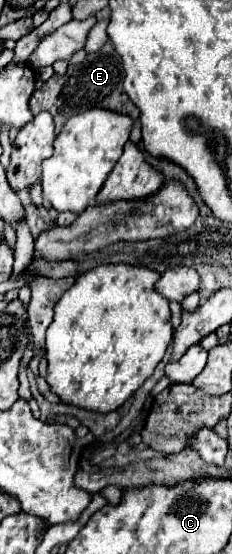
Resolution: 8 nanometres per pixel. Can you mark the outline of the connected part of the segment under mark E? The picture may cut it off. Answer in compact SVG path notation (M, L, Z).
M106 42L98 52L88 54L80 66L68 66L68 72L64 76L54 74L40 90L36 90L30 96L30 110L32 114L48 110L54 116L56 132L64 128L70 116L86 112L90 108L104 108L104 110L128 114L128 108L122 106L124 102L128 102L122 82L124 82L124 70L122 70L120 56L114 52L112 44Z

